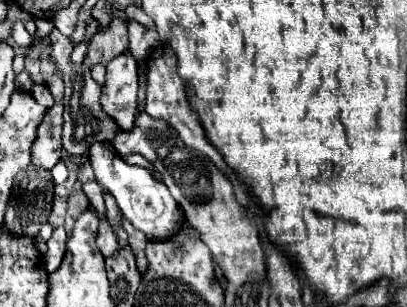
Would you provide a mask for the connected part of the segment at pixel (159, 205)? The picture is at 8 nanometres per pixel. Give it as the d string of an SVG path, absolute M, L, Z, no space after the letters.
M94 142L94 146L88 150L88 158L96 174L96 182L114 194L122 216L132 222L134 228L142 230L148 240L168 240L180 230L184 214L178 202L174 202L172 194L166 190L166 184L156 180L150 170L126 164L118 154L114 154L110 142Z

